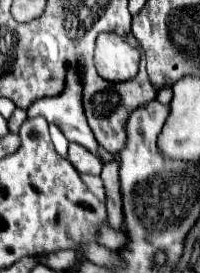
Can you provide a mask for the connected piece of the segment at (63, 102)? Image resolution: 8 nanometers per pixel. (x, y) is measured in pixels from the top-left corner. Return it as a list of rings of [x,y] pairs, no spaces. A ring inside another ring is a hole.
[[[68,72],[66,90],[60,96],[40,98],[30,104],[28,116],[34,118],[36,114],[42,114],[50,124],[56,124],[70,142],[76,142],[90,152],[96,152],[98,142],[82,110],[82,86],[76,72]]]

